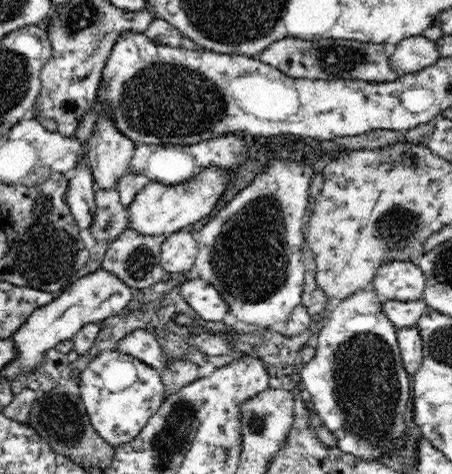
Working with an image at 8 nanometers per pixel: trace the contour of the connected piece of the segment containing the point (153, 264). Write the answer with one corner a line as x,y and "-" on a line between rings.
128,228
116,240
109,242
109,246
104,255
101,268
108,273
112,273
118,277
130,289
143,290
146,287
160,282
160,280
168,279
169,287
179,285
184,277
183,273
176,273
168,276
167,270
161,266
160,253
161,245
166,240
167,235
155,234
154,236
144,236
138,234
134,229

